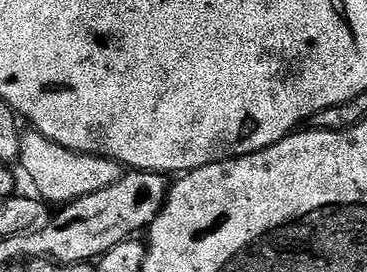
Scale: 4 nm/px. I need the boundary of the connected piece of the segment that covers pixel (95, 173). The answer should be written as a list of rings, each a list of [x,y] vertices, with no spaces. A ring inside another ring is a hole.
[[[28,130],[19,141],[18,166],[23,166],[25,174],[31,178],[35,186],[34,194],[48,205],[66,205],[75,199],[89,197],[101,189],[109,189],[125,174],[124,168],[105,157],[96,155],[79,155],[76,151],[65,149],[49,137],[45,137],[40,131]]]

